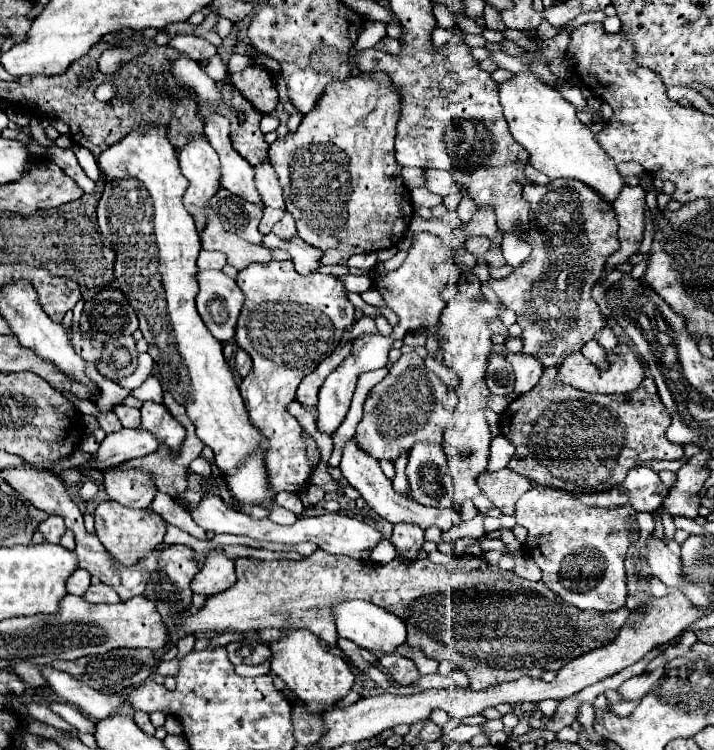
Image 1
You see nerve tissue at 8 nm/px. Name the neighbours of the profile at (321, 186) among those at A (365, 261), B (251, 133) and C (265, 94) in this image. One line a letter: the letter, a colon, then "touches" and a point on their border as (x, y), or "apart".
A: touches (360, 253)
B: touches (268, 154)
C: apart

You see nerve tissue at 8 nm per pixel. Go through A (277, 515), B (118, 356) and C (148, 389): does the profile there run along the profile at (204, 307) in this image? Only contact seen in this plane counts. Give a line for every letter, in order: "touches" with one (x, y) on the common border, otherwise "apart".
A: touches (199, 313)
B: apart
C: apart

